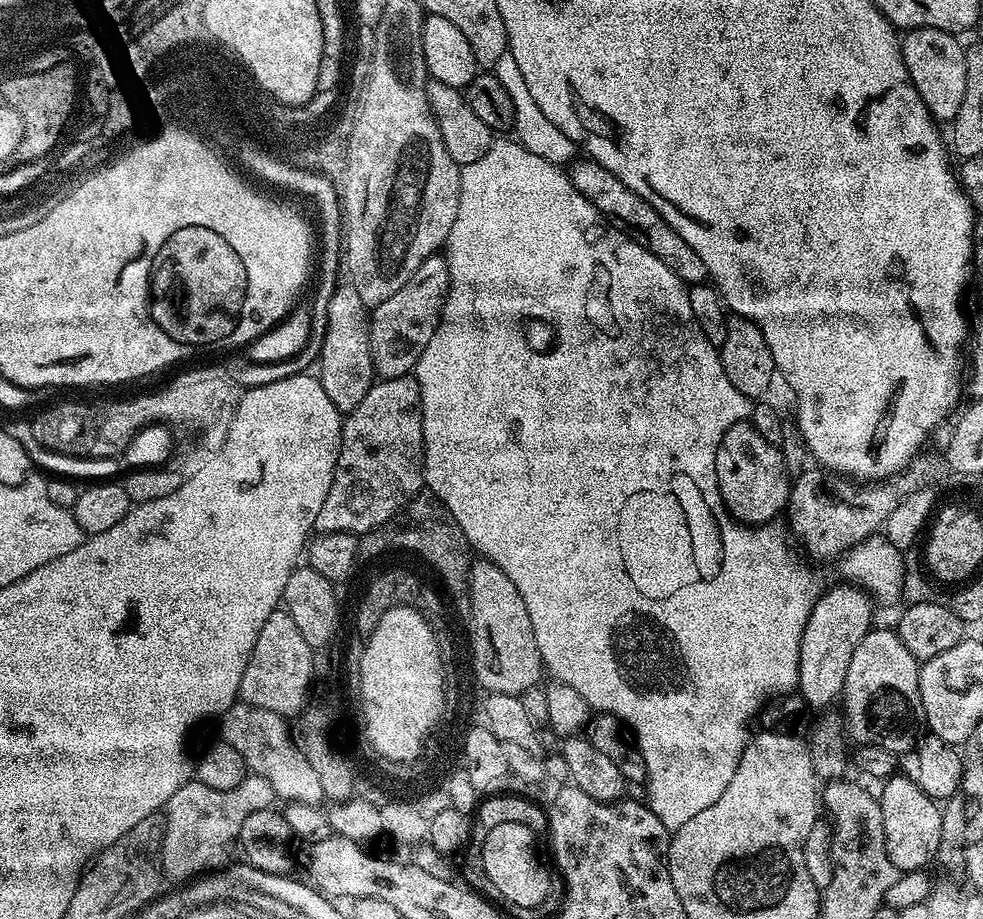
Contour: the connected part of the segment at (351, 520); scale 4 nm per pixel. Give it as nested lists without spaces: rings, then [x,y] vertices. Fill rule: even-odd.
[[[415,375],[407,376],[390,376],[381,379],[379,382],[373,383],[371,390],[366,394],[366,398],[362,398],[362,402],[358,402],[358,406],[354,406],[352,412],[347,413],[343,417],[342,427],[340,429],[340,449],[338,450],[338,462],[334,470],[334,478],[330,482],[330,494],[326,494],[326,502],[322,502],[322,510],[318,510],[318,518],[316,519],[315,531],[321,532],[351,532],[358,534],[361,528],[365,528],[368,532],[372,528],[382,527],[396,511],[397,507],[403,506],[406,502],[410,502],[419,496],[425,487],[425,482],[419,478],[420,468],[420,428],[419,416],[422,415],[420,409],[420,387],[416,381]]]

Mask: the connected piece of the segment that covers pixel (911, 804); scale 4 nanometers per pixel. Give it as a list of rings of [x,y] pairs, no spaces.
[[[889,775],[883,782],[884,789],[878,792],[880,809],[882,810],[882,826],[884,827],[884,846],[886,854],[890,854],[890,862],[899,872],[919,872],[927,869],[936,859],[939,839],[942,838],[941,805],[924,793],[911,775]]]

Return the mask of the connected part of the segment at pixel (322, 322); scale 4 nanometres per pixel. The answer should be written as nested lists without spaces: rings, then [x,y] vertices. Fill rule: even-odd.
[[[290,165],[289,170],[278,170],[272,168],[272,166],[262,166],[262,168],[268,168],[266,172],[262,172],[264,176],[268,178],[276,178],[276,182],[280,184],[286,184],[286,186],[292,186],[292,188],[298,188],[298,190],[304,190],[306,194],[312,194],[320,208],[322,208],[322,214],[324,214],[324,220],[326,220],[326,256],[324,256],[324,284],[320,288],[320,298],[318,298],[318,304],[314,309],[313,315],[313,334],[309,346],[305,349],[300,356],[296,356],[294,359],[287,360],[282,363],[274,364],[249,364],[247,362],[241,362],[234,368],[231,367],[230,375],[238,383],[239,386],[249,388],[256,387],[258,385],[268,385],[270,382],[281,381],[282,378],[303,375],[306,371],[309,371],[319,361],[319,356],[322,350],[322,341],[325,338],[326,323],[327,323],[327,311],[329,309],[330,298],[333,297],[336,285],[339,283],[340,277],[338,277],[338,270],[342,268],[342,245],[343,245],[343,209],[341,200],[338,196],[338,192],[335,190],[335,186],[329,181],[328,177],[323,174],[317,174],[315,171],[306,171],[303,168],[299,168],[298,165]]]

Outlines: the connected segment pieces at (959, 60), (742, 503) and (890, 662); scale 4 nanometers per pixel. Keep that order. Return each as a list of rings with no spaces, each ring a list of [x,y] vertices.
[[[910,28],[903,33],[900,53],[906,70],[926,106],[937,122],[951,122],[962,110],[962,98],[966,98],[965,45],[960,45],[955,35],[937,28]]]
[[[751,422],[732,424],[730,430],[722,438],[716,455],[716,477],[718,490],[722,494],[722,502],[728,507],[728,514],[737,524],[759,526],[775,521],[776,515],[783,513],[788,506],[790,489],[790,471],[784,460],[784,455],[777,445],[766,442],[762,434]]]
[[[873,627],[872,631],[858,642],[854,649],[854,658],[850,658],[850,670],[846,670],[846,682],[842,693],[842,715],[843,723],[846,725],[846,732],[849,737],[856,739],[857,745],[873,744],[874,746],[885,747],[897,754],[904,752],[911,753],[917,747],[921,739],[922,721],[925,719],[923,712],[922,697],[919,693],[919,670],[921,665],[902,646],[902,638],[891,627]]]

